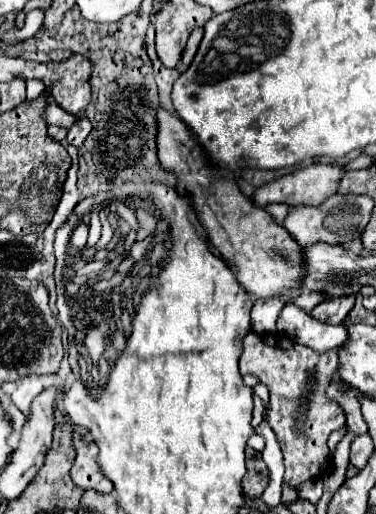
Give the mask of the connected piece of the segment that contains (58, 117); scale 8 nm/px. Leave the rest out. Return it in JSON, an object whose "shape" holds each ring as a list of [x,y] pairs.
{"shape":[[[51,103],[51,105],[47,107],[47,111],[45,111],[45,119],[47,119],[49,125],[59,125],[59,127],[65,127],[65,129],[69,129],[69,127],[77,121],[75,115],[67,113],[67,111],[61,109],[57,103]]]}

